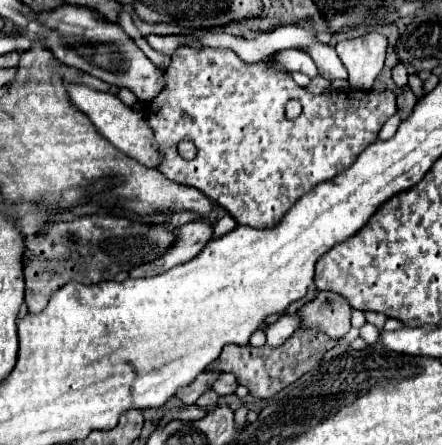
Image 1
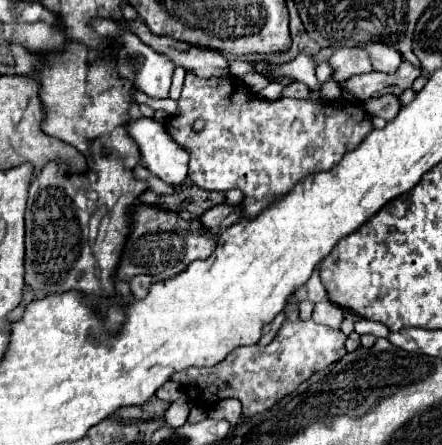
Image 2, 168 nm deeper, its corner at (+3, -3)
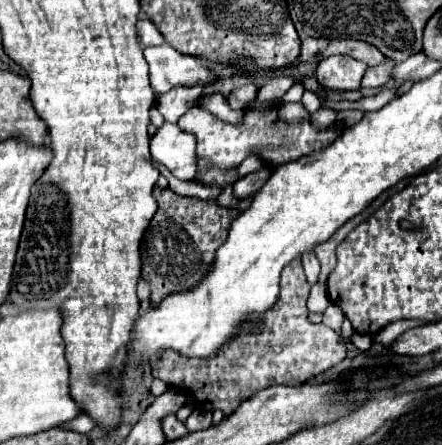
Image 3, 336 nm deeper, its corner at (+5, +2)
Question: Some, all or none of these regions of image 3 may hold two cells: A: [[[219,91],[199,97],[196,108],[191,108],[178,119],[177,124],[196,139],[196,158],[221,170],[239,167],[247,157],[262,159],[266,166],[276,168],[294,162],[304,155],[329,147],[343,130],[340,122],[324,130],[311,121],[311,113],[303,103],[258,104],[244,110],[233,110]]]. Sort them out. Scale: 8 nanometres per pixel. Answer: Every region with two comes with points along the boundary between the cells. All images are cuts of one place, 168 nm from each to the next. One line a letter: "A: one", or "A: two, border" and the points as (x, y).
A: two, border (196, 108), (200, 107), (208, 110), (218, 118), (231, 123), (239, 122), (244, 110)

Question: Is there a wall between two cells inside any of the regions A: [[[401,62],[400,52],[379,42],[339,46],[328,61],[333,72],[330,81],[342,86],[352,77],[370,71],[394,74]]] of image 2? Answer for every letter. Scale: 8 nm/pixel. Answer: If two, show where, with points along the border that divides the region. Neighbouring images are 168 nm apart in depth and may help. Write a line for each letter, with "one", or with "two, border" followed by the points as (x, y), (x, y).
A: two, border (363, 45), (369, 58), (373, 70)

